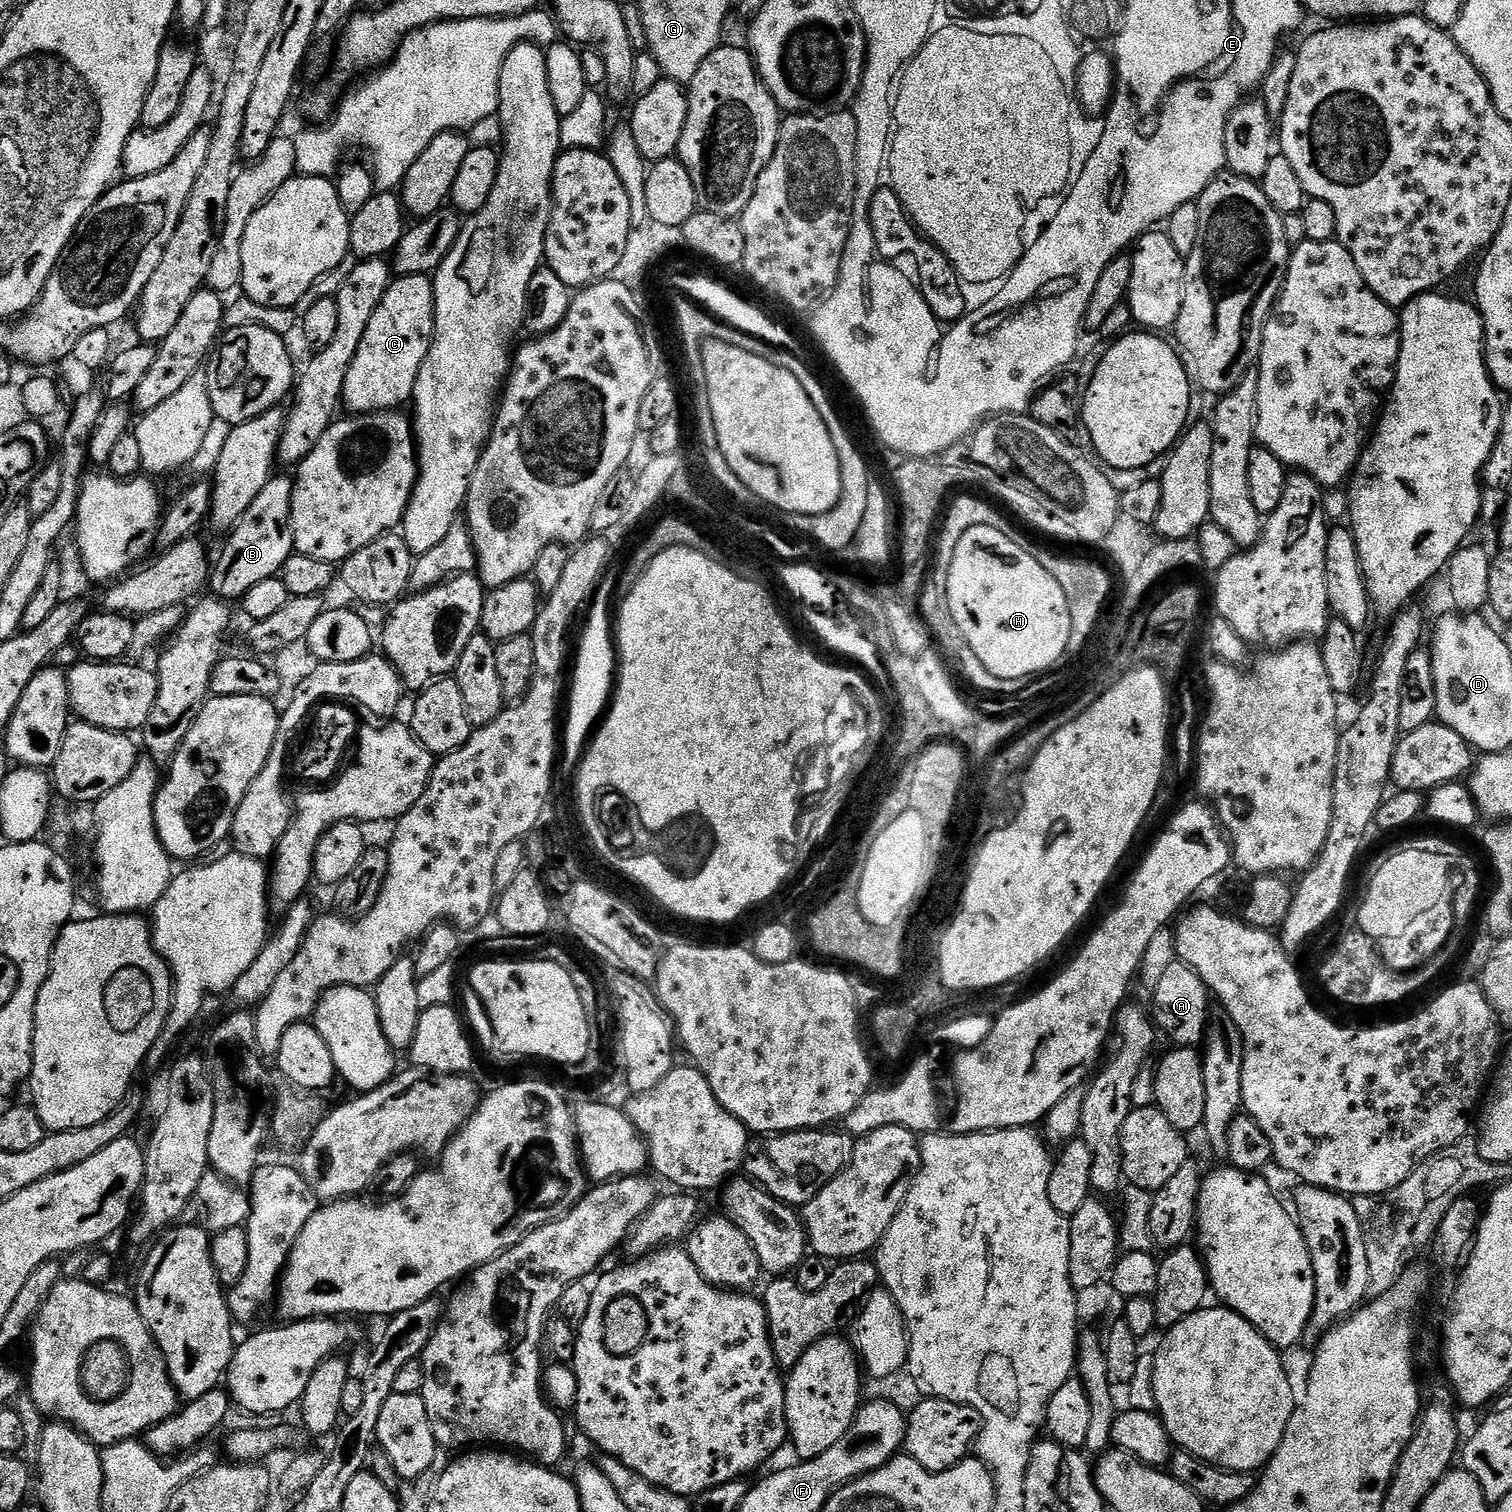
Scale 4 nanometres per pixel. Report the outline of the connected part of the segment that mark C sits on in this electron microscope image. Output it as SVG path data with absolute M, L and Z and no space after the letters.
M401 276L388 285L388 292L374 310L366 334L346 374L343 407L349 413L386 412L413 399L416 379L436 334L436 299L428 276Z

